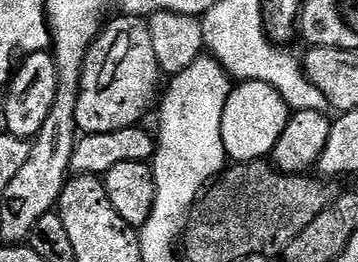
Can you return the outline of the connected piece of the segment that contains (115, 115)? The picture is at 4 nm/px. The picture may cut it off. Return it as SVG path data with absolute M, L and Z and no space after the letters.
M117 16L117 20L109 19L103 25L100 35L86 53L84 72L80 75L76 126L81 133L90 136L137 127L147 114L152 99L153 104L157 99L162 84L162 73L158 58L154 58L154 42L150 42L147 23L139 16Z

